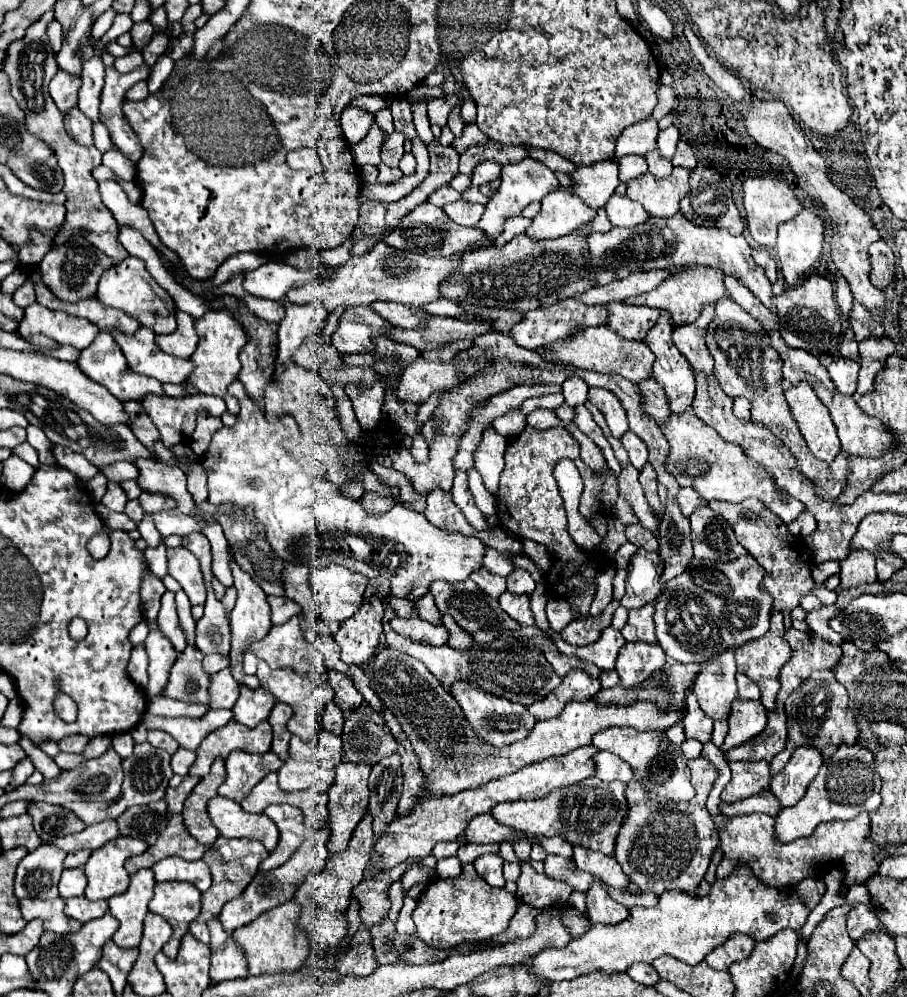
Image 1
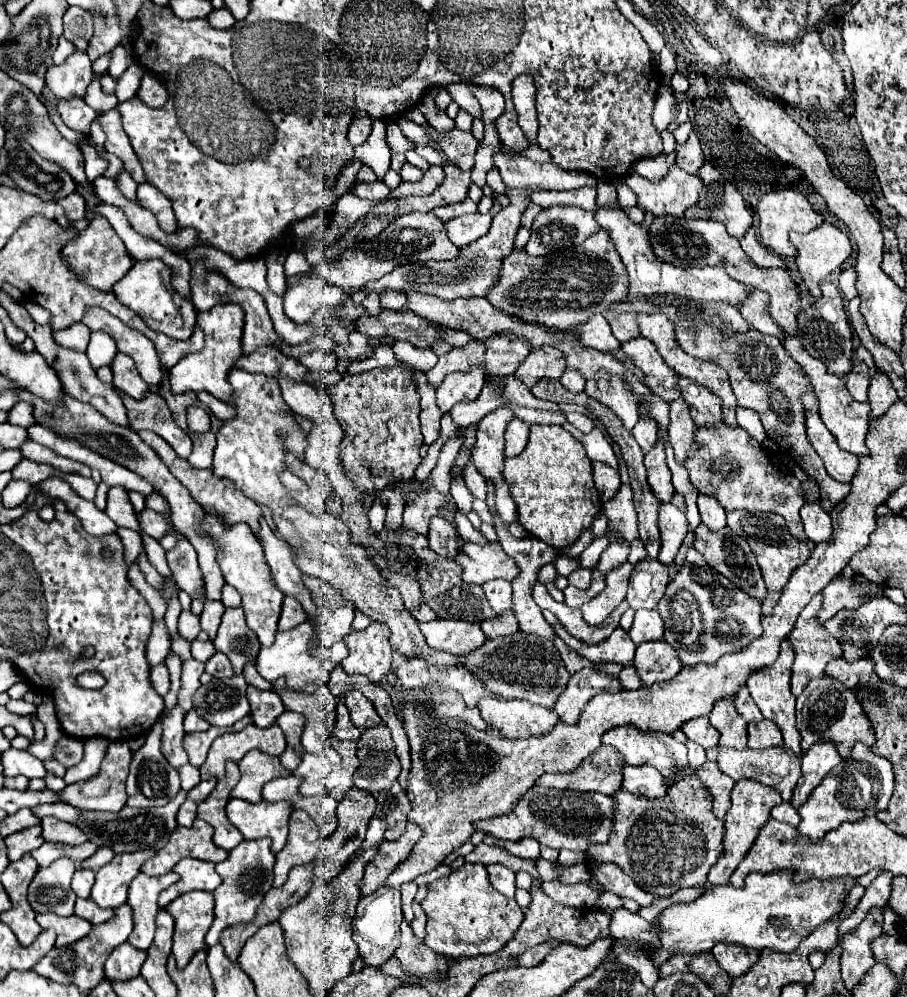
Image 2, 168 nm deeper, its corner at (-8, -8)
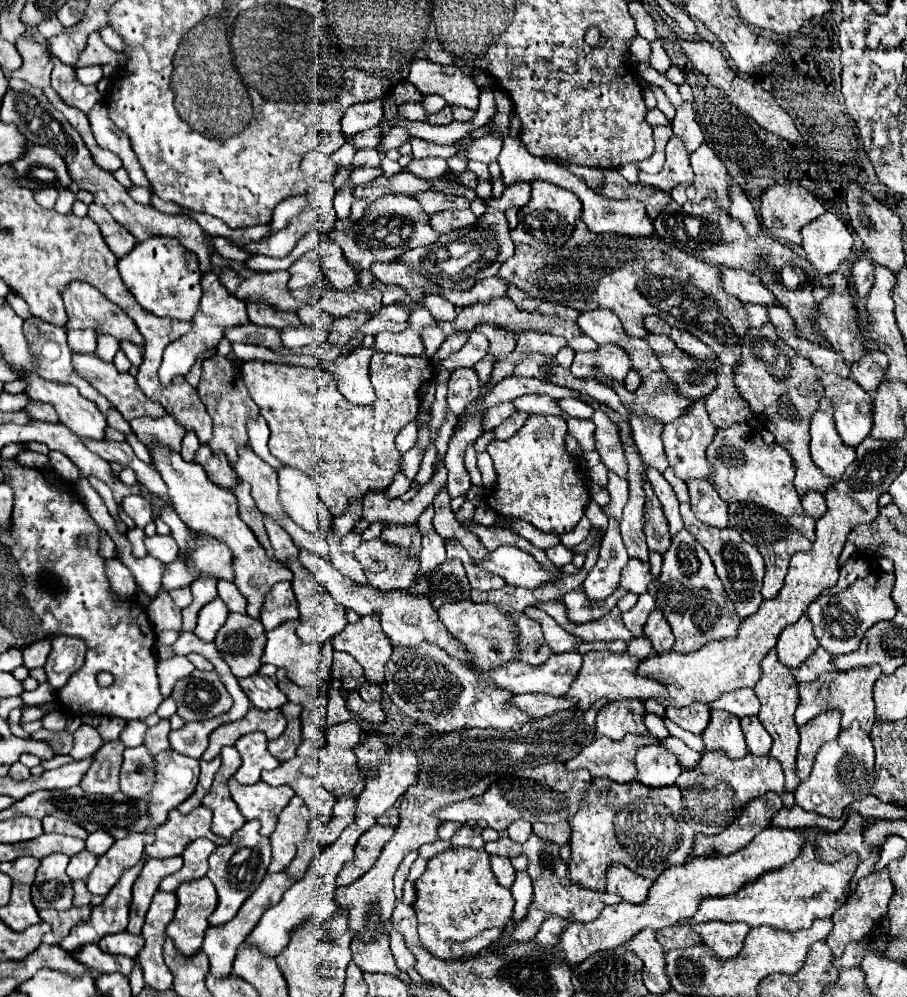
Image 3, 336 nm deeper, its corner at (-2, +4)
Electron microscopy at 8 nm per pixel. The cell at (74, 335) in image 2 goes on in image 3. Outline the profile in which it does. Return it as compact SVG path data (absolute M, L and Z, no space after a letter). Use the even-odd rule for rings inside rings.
M66 330L68 334L68 346L72 352L78 354L92 354L96 348L96 336L92 330Z

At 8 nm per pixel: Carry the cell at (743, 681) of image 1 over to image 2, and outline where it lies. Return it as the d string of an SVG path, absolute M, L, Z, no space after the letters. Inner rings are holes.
M742 688L742 690L736 694L734 704L736 704L736 710L740 712L740 716L744 716L746 720L752 720L752 722L760 722L760 720L762 720L762 714L760 714L758 706L754 704L748 688Z

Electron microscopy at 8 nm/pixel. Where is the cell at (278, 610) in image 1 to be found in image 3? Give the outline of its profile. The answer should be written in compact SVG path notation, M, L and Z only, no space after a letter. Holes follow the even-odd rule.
M278 582L266 596L264 608L262 608L262 618L260 622L264 624L266 630L274 630L286 620L296 620L298 618L298 602L292 592L290 582Z

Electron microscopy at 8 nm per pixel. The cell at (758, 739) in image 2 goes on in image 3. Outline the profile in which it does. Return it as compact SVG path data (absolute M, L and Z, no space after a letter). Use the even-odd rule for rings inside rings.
M746 716L742 718L742 730L746 736L746 744L748 750L756 756L764 756L770 752L772 748L772 738L770 734L764 730L764 726L760 724L758 716Z

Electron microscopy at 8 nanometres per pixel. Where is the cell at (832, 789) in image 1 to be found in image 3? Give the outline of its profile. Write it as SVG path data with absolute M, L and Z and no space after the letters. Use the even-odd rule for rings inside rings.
M852 722L850 728L842 730L834 742L826 742L820 748L810 778L802 782L794 792L796 804L804 810L812 810L838 820L842 818L846 806L872 794L872 786L876 782L874 770L874 746L870 742L870 736L862 732L858 722Z

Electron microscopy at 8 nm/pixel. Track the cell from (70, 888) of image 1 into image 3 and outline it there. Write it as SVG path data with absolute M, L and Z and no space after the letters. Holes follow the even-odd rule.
M78 852L76 856L70 858L70 864L68 864L68 876L70 880L86 880L90 876L90 872L94 870L96 866L96 856L90 854L90 852Z

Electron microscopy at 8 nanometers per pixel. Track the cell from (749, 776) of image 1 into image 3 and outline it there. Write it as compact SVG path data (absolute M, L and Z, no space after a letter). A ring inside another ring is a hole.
M774 792L750 800L724 832L716 836L698 834L692 856L730 856L730 852L738 852L738 848L744 848L758 832L770 826L772 814L780 808L782 800Z

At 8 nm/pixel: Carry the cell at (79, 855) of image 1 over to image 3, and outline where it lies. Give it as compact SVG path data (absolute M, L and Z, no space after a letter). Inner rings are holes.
M94 832L86 838L86 850L94 856L102 856L110 846L114 844L114 838L106 836L106 832Z

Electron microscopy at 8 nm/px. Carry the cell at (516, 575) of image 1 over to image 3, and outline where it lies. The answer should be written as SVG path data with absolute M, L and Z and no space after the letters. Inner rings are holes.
M558 544L558 546L554 546L554 548L548 548L548 550L546 550L546 556L548 556L548 560L550 560L556 568L560 568L560 566L564 566L564 564L568 564L568 562L572 560L572 552L570 552L568 548L564 548L562 544Z

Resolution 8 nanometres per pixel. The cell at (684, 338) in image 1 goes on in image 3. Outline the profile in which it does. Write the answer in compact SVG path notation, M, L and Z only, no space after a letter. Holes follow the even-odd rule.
M746 304L744 306L746 312L748 312L748 318L754 326L762 326L764 322L768 322L768 316L766 316L766 308L764 306L756 306L756 304Z

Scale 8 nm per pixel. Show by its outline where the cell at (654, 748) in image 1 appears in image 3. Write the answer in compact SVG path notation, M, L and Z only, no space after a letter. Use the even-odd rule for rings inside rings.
M618 700L600 708L596 718L596 736L622 740L628 732L636 736L652 736L644 726L646 708L642 700Z

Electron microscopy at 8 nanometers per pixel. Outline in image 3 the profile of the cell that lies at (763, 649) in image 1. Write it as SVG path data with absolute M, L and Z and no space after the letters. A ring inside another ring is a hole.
M770 650L766 660L762 660L762 676L758 680L758 684L754 686L754 692L762 704L760 708L760 722L762 726L768 730L768 734L772 736L774 744L772 744L772 750L770 750L770 756L776 758L780 764L782 764L782 770L784 770L784 776L786 776L786 784L784 788L794 792L796 786L800 784L800 780L794 776L794 764L796 764L796 750L798 750L798 728L794 724L794 708L798 706L798 684L792 676L792 672L780 664L778 656L776 656L776 650Z

